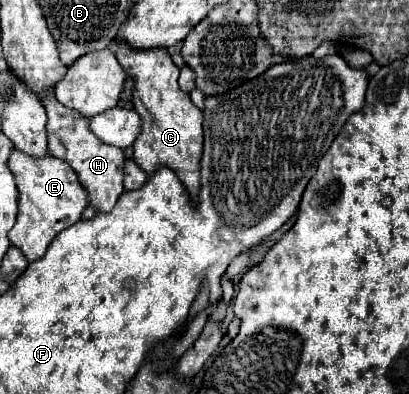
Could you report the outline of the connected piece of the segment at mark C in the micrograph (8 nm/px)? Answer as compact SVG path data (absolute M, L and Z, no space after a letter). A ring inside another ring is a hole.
M119 44L115 48L117 60L123 70L135 80L133 104L141 114L143 130L133 144L133 160L141 166L141 170L151 176L159 168L167 166L177 174L177 178L185 184L187 192L197 202L201 190L201 152L203 152L203 112L191 102L189 94L185 94L177 86L179 68L173 64L167 50L135 50Z

